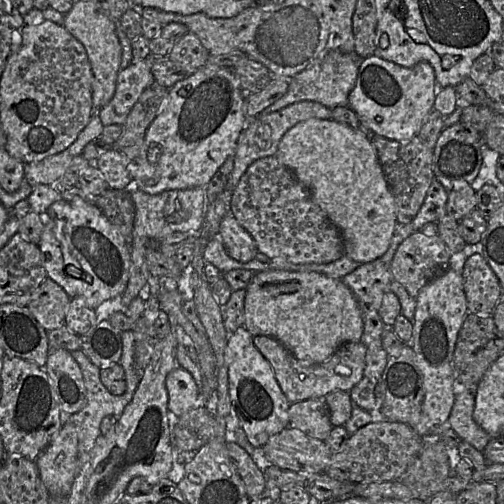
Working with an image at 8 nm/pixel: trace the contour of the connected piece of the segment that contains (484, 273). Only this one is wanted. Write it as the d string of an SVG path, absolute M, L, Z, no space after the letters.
M473 254L465 261L462 277L468 313L492 316L503 291L482 254Z

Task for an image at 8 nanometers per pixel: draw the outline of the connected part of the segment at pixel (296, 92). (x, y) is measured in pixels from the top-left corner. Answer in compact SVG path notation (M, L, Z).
M353 46L352 52L339 48L326 52L323 57L319 57L313 64L289 79L287 92L267 107L262 114L269 114L300 101L314 101L329 109L347 107L349 94L356 83L362 61L363 58L355 52L355 46Z

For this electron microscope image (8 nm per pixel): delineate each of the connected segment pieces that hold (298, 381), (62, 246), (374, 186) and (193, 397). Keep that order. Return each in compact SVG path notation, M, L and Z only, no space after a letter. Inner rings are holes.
M253 336L254 344L271 364L275 378L290 403L311 398L324 398L334 390L350 391L363 377L365 370L366 347L361 341L347 342L323 363L305 363L293 354L277 339L271 336Z
M81 197L52 203L43 215L43 232L37 244L48 278L56 282L70 298L81 297L93 310L104 301L121 296L130 278L130 244L102 211Z
M309 119L285 133L275 154L310 190L314 201L339 229L344 243L344 255L359 264L372 262L385 254L397 226L395 200L369 134L375 133L353 129L333 119Z
M175 367L166 378L168 409L180 417L197 406L200 402L199 387L190 372L182 367Z

